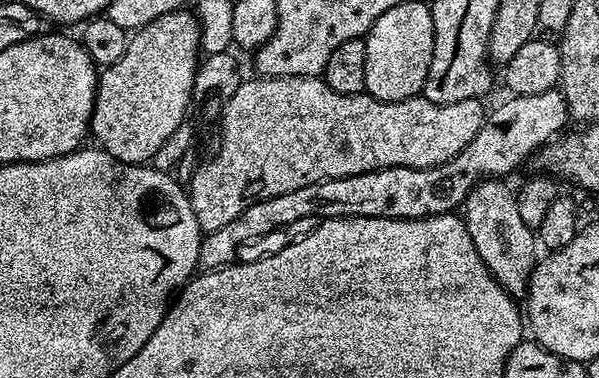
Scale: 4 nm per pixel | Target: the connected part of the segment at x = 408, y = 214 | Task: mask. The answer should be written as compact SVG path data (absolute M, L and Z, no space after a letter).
M558 89L533 95L508 97L501 107L487 112L482 129L450 161L427 169L387 167L370 173L358 173L354 177L327 179L314 185L302 185L294 193L282 193L282 197L270 197L250 203L230 225L207 232L201 238L198 249L199 270L217 271L237 262L236 250L243 243L252 243L279 227L300 223L303 219L349 219L350 217L378 217L379 219L425 219L427 215L447 215L463 208L468 191L480 180L489 177L508 177L524 162L529 162L537 149L553 137L559 136L569 126L568 106Z

